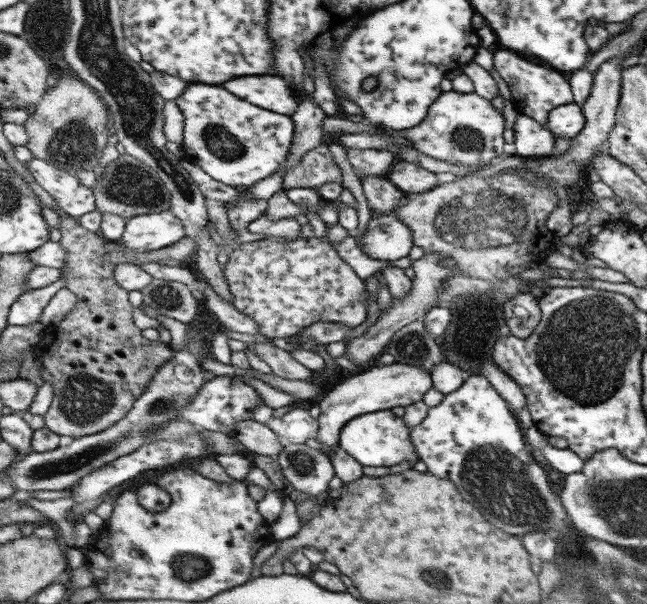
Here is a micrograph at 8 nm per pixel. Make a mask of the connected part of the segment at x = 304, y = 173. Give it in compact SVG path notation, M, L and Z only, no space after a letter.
M324 142L306 152L297 166L284 174L282 188L316 189L324 182L341 183L341 173L334 164L329 149Z

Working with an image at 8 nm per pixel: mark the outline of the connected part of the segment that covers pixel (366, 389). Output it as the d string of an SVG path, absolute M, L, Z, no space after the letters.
M394 362L388 365L378 364L374 367L367 367L363 372L348 377L329 389L321 398L317 404L319 406L319 418L317 418L315 439L323 446L333 448L333 446L338 445L338 435L343 424L347 424L355 416L361 416L367 412L391 410L395 407L404 408L421 400L431 387L430 374L418 366Z

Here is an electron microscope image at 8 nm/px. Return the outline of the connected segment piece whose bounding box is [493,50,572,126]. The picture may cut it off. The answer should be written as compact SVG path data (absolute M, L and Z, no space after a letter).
M503 50L494 54L493 69L500 74L500 77L507 84L511 101L515 105L518 114L530 116L539 124L545 126L547 113L552 108L572 102L572 92L562 72L537 66L537 64L529 62L526 56L517 54L514 51Z

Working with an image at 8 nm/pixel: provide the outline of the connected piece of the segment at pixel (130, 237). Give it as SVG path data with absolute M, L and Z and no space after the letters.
M163 211L132 216L119 239L124 247L152 251L169 246L183 236L182 222L171 211Z

